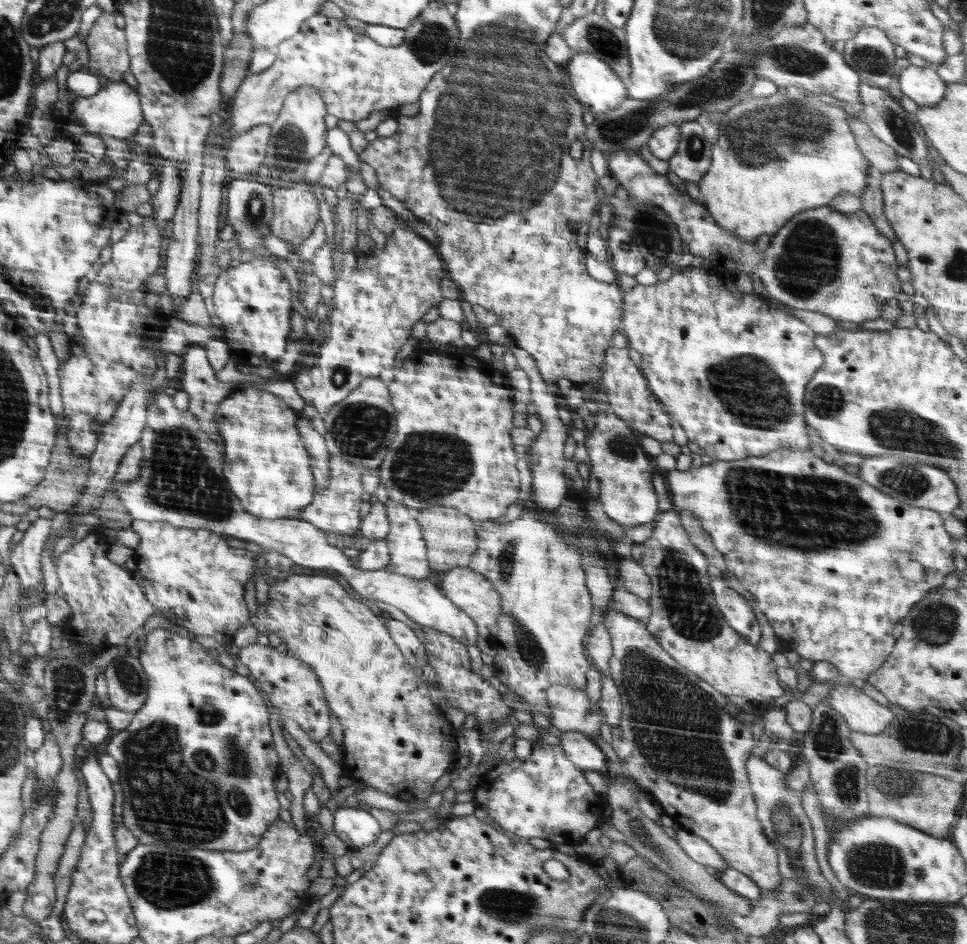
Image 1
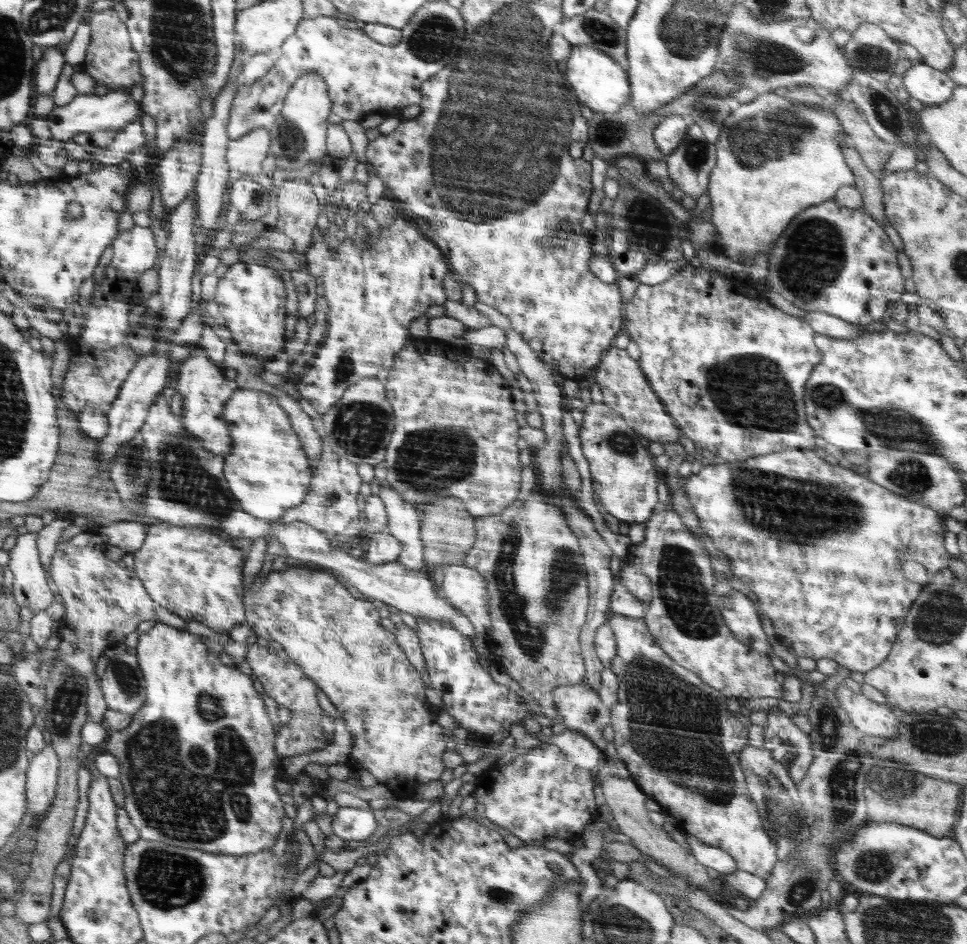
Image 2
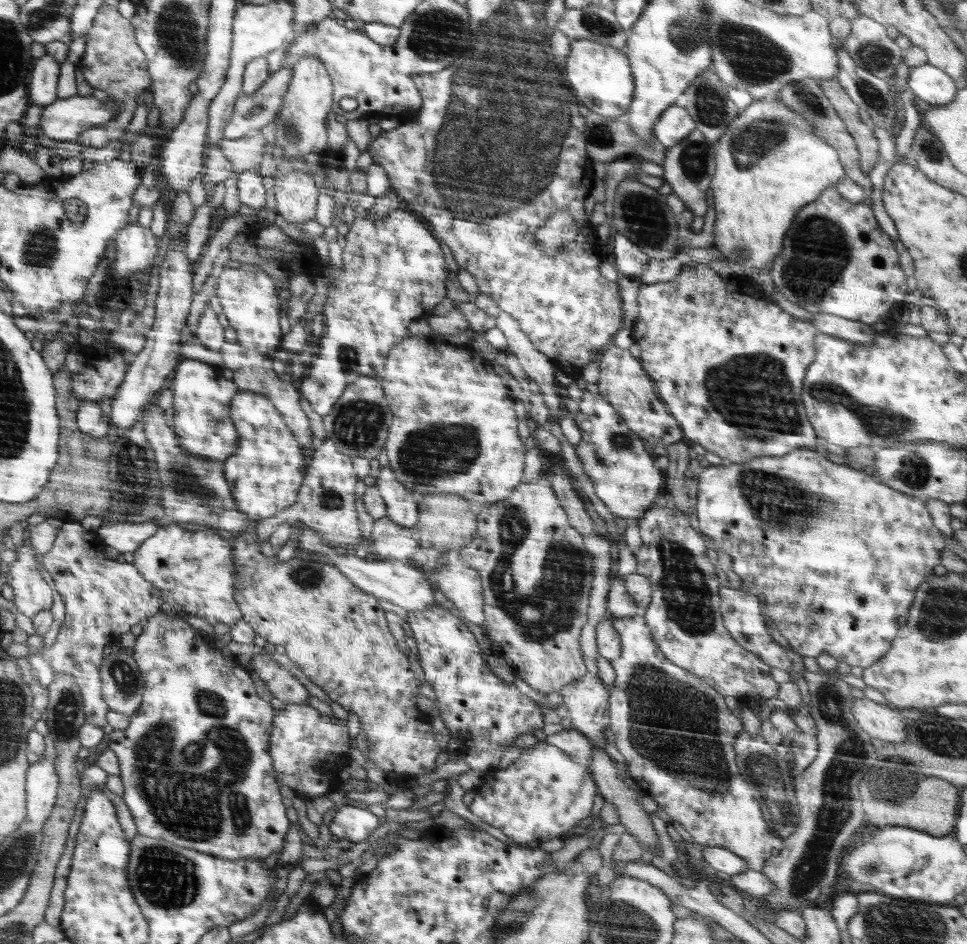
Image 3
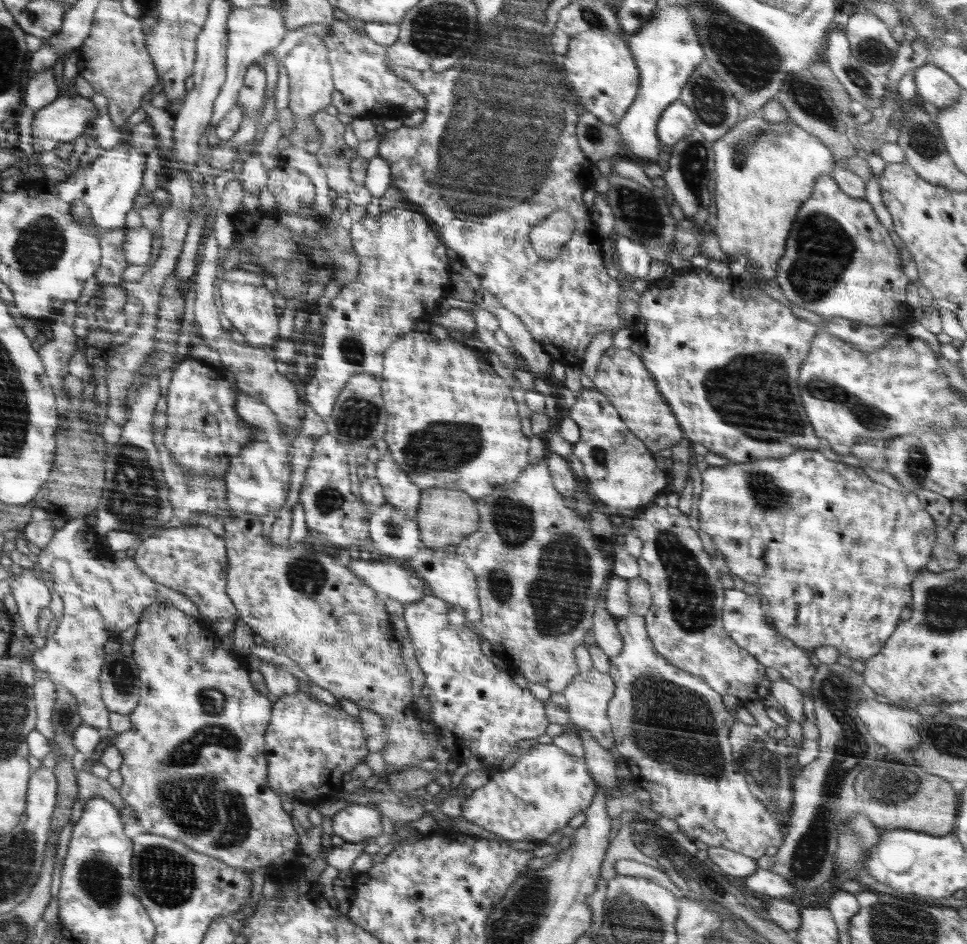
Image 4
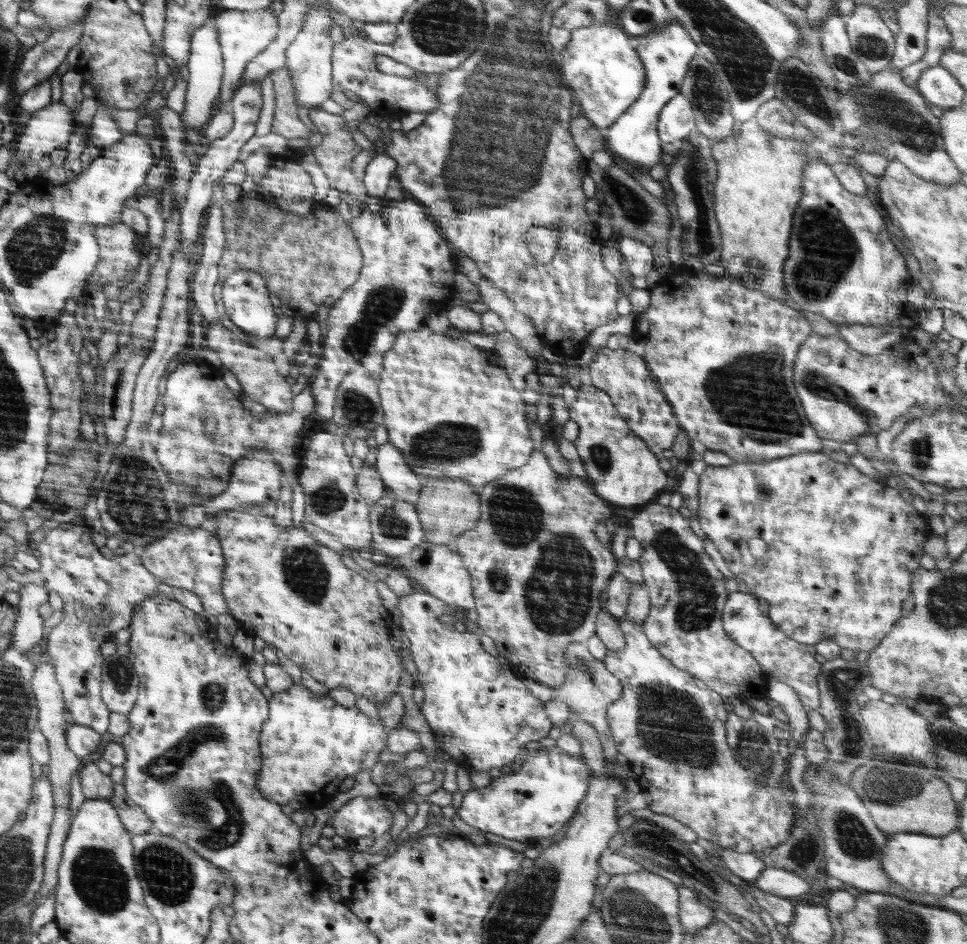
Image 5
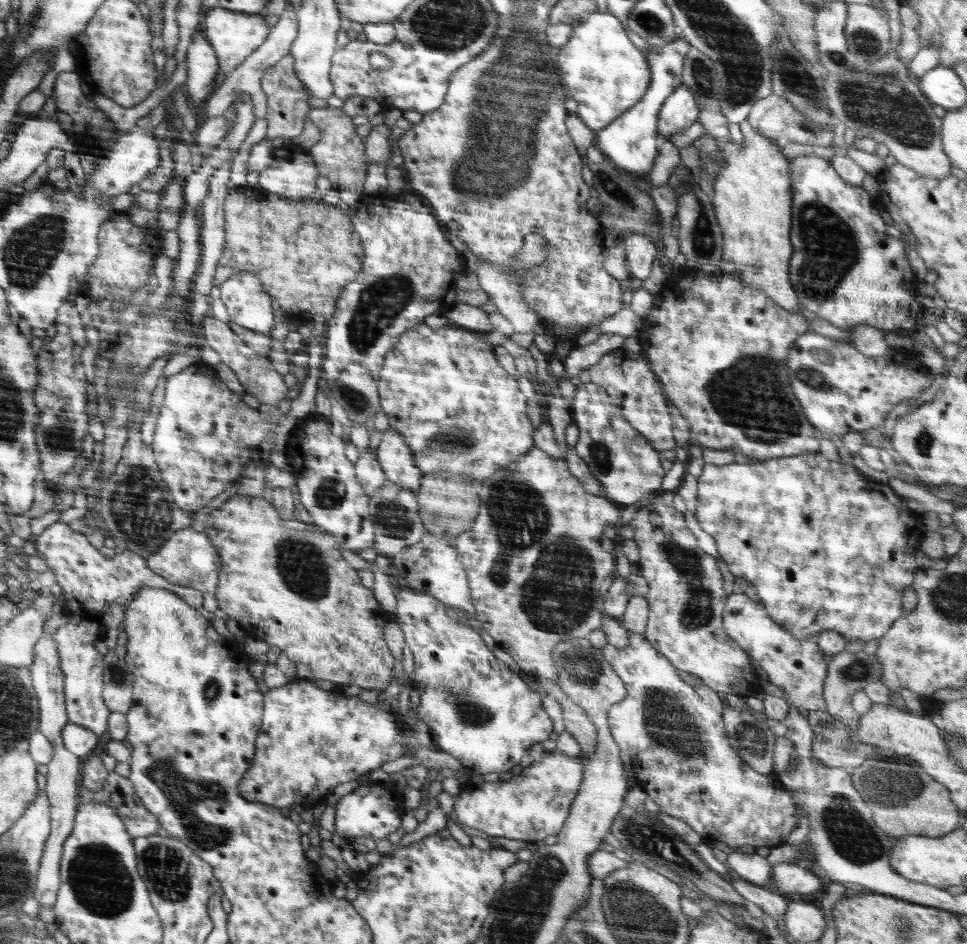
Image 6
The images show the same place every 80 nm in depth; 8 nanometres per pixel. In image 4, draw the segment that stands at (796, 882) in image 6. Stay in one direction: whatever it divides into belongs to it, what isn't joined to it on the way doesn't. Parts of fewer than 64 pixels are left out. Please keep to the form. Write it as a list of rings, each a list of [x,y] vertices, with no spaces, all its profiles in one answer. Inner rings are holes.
[[[758,868],[754,871],[754,874],[743,879],[744,886],[756,895],[789,898],[796,893],[793,884],[787,878],[769,870]]]

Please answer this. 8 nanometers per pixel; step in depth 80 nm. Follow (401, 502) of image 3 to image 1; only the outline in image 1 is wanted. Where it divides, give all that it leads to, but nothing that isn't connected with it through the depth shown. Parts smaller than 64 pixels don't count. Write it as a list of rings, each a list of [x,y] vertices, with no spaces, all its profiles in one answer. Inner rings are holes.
[[[390,498],[385,508],[389,520],[386,538],[390,551],[388,571],[420,581],[428,580],[430,568],[427,546],[417,521],[418,511],[400,505]]]

